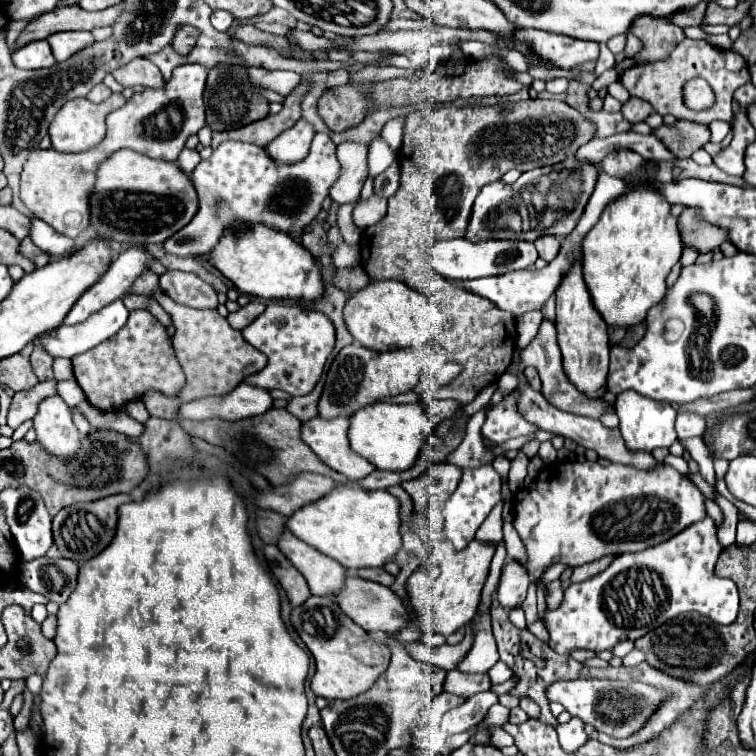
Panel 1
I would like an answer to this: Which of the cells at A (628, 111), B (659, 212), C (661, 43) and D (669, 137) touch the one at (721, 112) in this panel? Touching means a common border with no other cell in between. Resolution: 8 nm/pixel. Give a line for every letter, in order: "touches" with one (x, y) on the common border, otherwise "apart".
A: touches (644, 100)
B: apart
C: touches (662, 58)
D: touches (693, 122)

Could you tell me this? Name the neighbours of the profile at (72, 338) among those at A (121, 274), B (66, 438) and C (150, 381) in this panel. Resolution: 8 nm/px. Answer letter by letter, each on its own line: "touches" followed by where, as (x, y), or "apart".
A: touches (92, 314)
B: apart
C: touches (105, 340)

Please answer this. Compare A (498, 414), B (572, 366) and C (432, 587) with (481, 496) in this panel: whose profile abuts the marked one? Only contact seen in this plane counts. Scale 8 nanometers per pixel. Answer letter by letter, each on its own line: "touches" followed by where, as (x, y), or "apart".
A: apart
B: apart
C: touches (457, 549)

